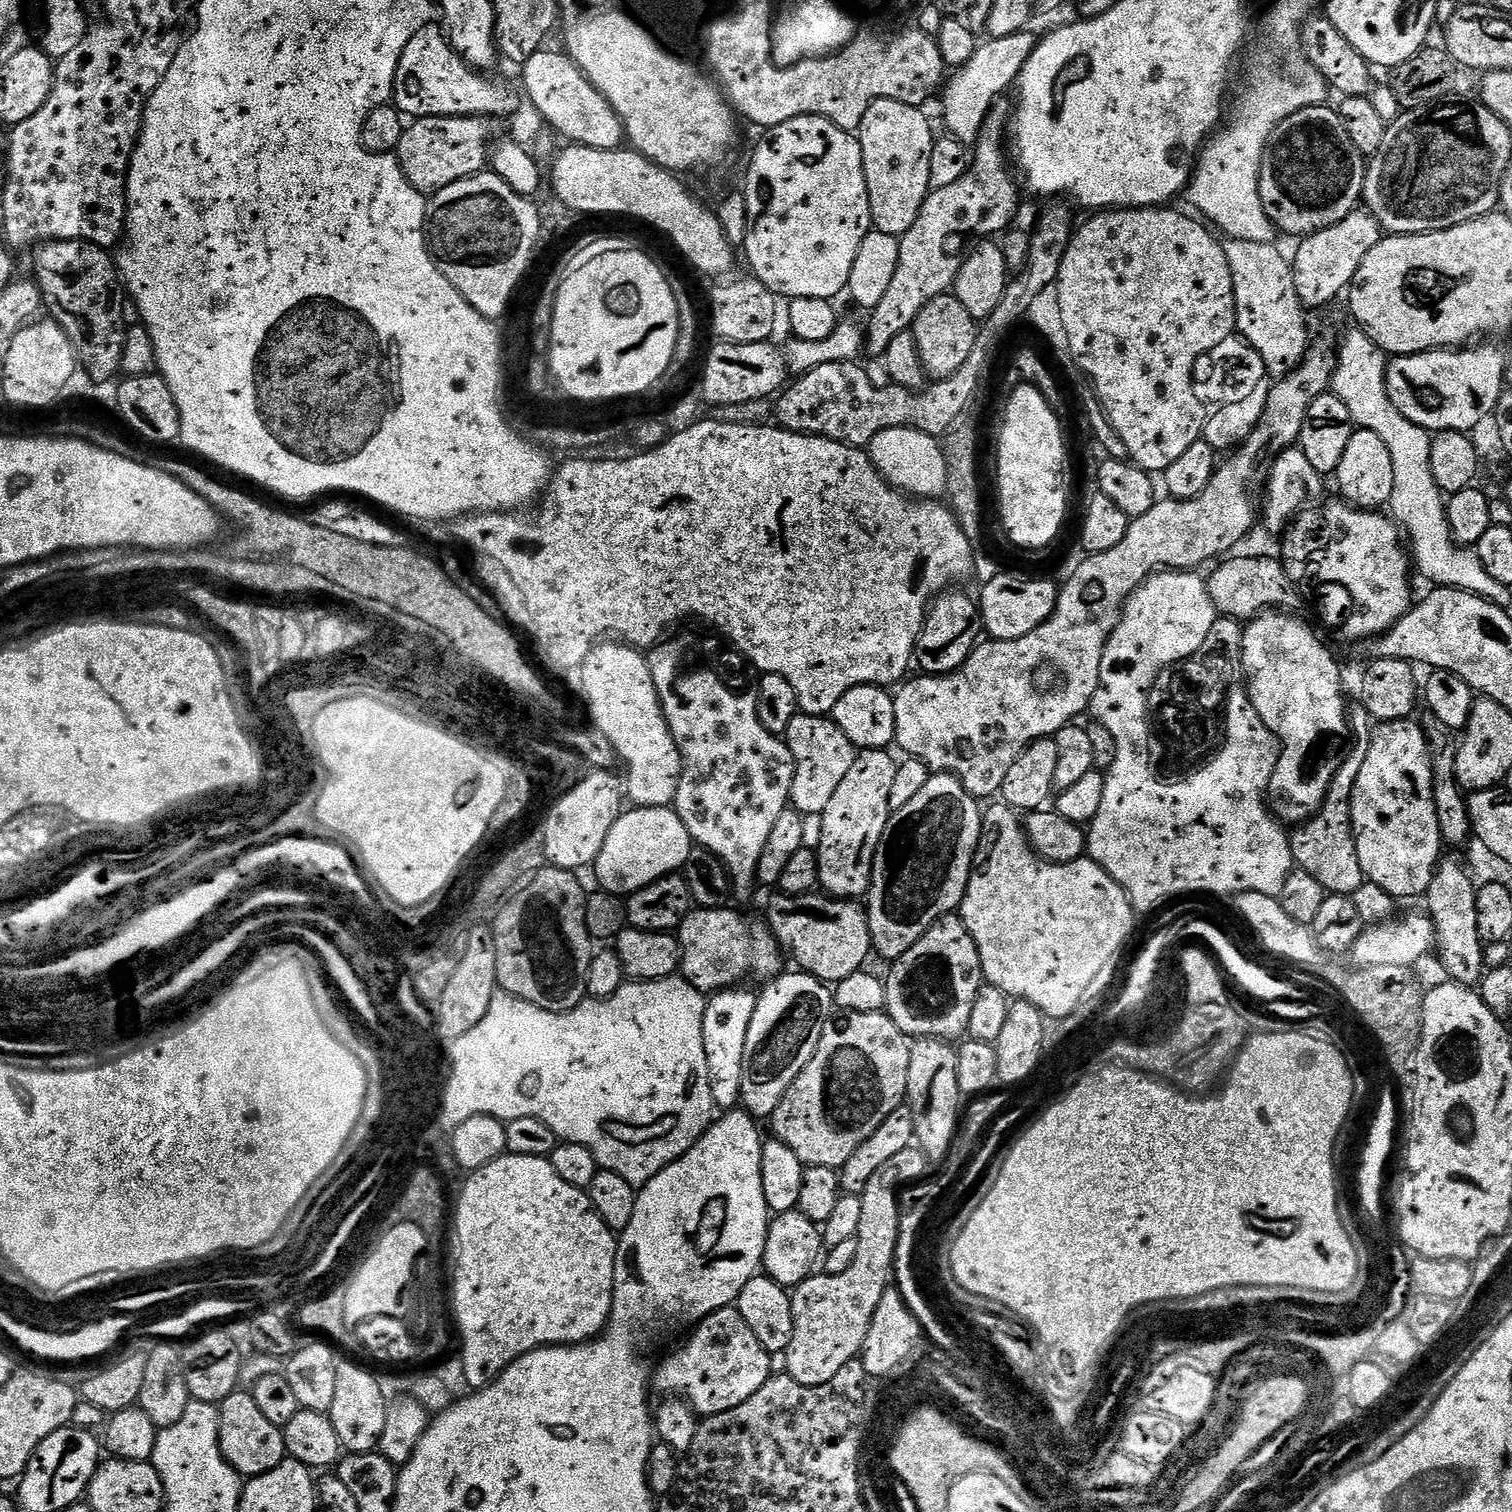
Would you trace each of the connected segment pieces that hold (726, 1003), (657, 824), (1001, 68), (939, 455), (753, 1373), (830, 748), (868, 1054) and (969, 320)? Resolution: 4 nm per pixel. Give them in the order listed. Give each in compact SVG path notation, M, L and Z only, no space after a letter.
M748 986L726 988L723 992L709 995L706 1000L706 1014L702 1022L702 1038L706 1046L706 1070L710 1078L710 1094L712 1103L717 1109L732 1110L740 1104L742 1094L742 1058L746 1054L746 1034L750 1030L750 1018L754 1018L756 1009L755 991L751 992Z
M675 807L637 808L625 811L614 822L594 865L601 889L627 898L664 876L679 873L694 847L692 835L686 830Z
M1032 30L1015 32L1006 38L987 39L977 45L970 61L955 69L943 87L942 106L947 133L965 146L975 145L989 110L1008 88L1019 79L1022 66L1035 50L1038 36Z
M913 428L879 432L866 451L877 472L898 492L913 498L940 498L948 490L948 471L941 441Z
M734 1306L710 1314L691 1329L690 1335L692 1337L681 1346L680 1352L670 1353L661 1364L655 1365L651 1387L655 1391L657 1388L661 1397L685 1400L697 1417L722 1414L722 1410L734 1410L734 1406L742 1406L742 1402L746 1402L750 1394L758 1394L758 1390L762 1390L762 1386L774 1374L773 1353L767 1352L762 1342L758 1342L754 1330L750 1330L746 1318L742 1318Z
M797 714L794 722L790 722L788 727L786 743L794 758L791 807L795 808L803 817L819 817L826 810L830 797L834 795L834 790L838 790L842 778L846 778L850 766L854 766L858 749L828 716Z
M841 1012L828 1017L822 1030L822 1038L818 1042L818 1050L814 1050L814 1058L806 1062L802 1074L794 1078L794 1082L786 1090L782 1102L776 1107L776 1113L770 1117L770 1124L775 1139L781 1140L800 1159L804 1166L826 1166L841 1169L845 1162L898 1110L908 1094L910 1078L910 1050L913 1041L888 1016L882 1012Z
M945 294L926 302L918 314L916 321L912 323L910 329L914 342L918 344L918 354L922 354L922 366L925 373L933 381L945 380L950 378L970 358L970 350L974 350L974 342L978 331L978 322L958 302L954 294Z

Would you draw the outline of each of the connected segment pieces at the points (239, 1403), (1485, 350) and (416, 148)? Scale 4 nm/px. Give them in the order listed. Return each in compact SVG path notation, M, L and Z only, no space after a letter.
M235 1390L225 1400L221 1400L218 1407L220 1409L220 1449L226 1462L230 1462L230 1466L234 1466L234 1470L240 1473L241 1477L261 1476L274 1470L274 1466L283 1462L286 1458L284 1433L281 1428L274 1426L274 1422L269 1422L262 1415L262 1410L258 1410L251 1391Z
M1480 342L1459 350L1433 350L1413 356L1392 356L1388 362L1386 390L1398 414L1433 434L1471 433L1472 428L1478 427L1487 416L1489 419L1495 413L1500 395L1506 387L1506 357L1502 349L1488 343L1492 342Z
M422 116L413 119L405 127L402 142L394 153L410 186L414 186L414 190L418 190L426 198L431 198L437 192L446 190L446 186L454 186L454 182L462 178L470 178L478 172L485 171L490 160L488 139L492 136L492 124L491 119L483 116Z

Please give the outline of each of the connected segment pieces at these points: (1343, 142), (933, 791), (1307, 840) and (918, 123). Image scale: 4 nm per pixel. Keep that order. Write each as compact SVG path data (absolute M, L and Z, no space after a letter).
M1335 107L1303 108L1274 130L1260 167L1260 197L1269 222L1295 238L1312 236L1357 211L1364 195L1366 157L1347 133Z
M947 774L929 775L926 786L922 786L922 791L910 802L906 802L906 806L902 806L902 810L891 813L886 822L886 830L882 834L882 842L878 842L878 850L874 854L874 862L872 863L872 885L868 887L866 893L866 911L868 921L870 922L870 938L872 939L873 953L887 962L895 962L898 958L902 958L902 954L906 954L906 950L910 950L910 946L914 946L922 938L922 934L926 934L926 930L934 922L938 922L944 916L951 916L960 907L960 903L964 901L964 895L968 889L968 879L972 876L972 863L976 857L978 850L978 842L980 841L980 821L982 819L982 808L975 796L972 796L966 790L966 786L962 786L962 782L957 776Z
M1356 706L1350 712L1350 747L1343 753L1340 769L1330 782L1330 790L1326 794L1324 804L1291 833L1292 859L1295 867L1306 870L1324 887L1325 893L1333 896L1350 896L1365 884L1362 862L1358 862L1358 846L1352 833L1352 795L1354 782L1358 778L1358 770L1362 770L1362 762L1366 762L1366 750L1370 750L1370 742L1374 731L1372 715L1362 706Z
M892 100L874 101L862 118L858 139L870 198L872 227L882 234L901 237L914 226L918 210L930 191L930 158L934 141L926 111Z

